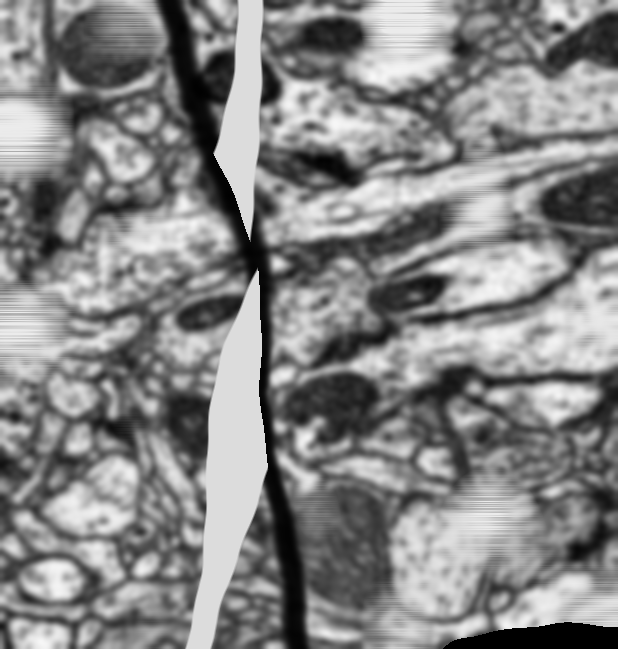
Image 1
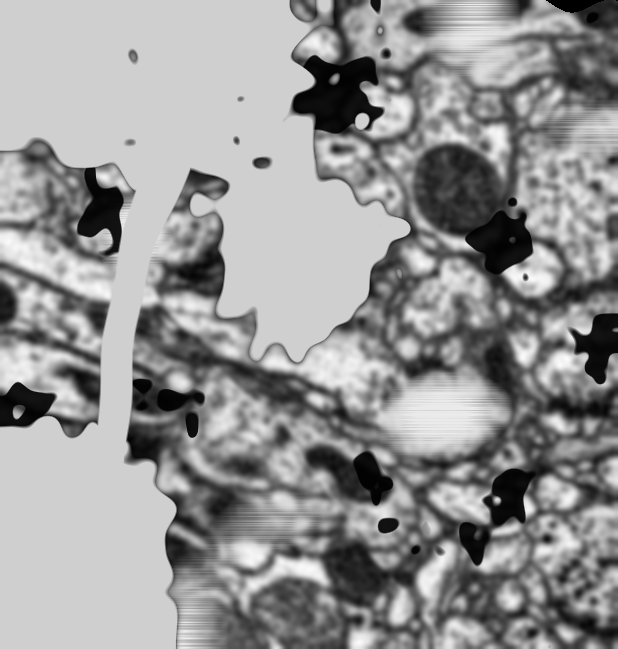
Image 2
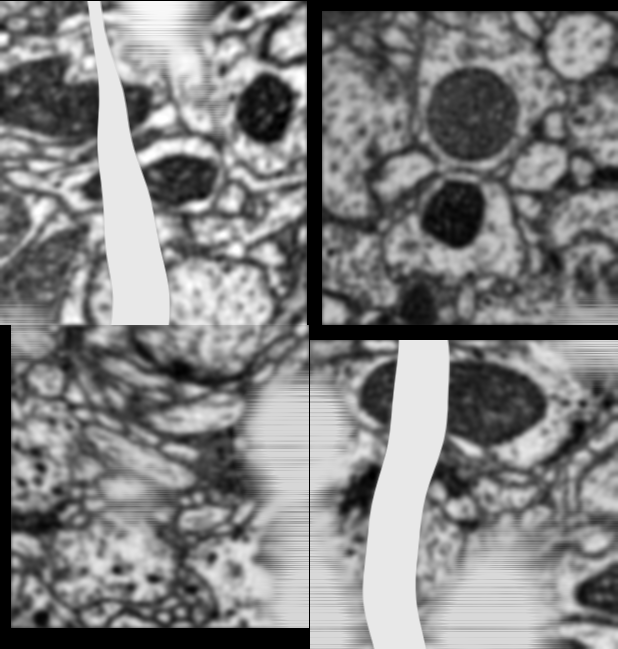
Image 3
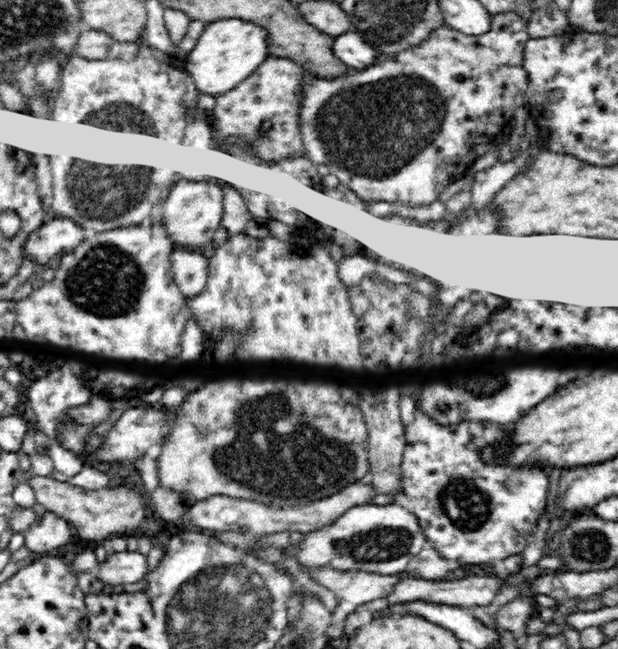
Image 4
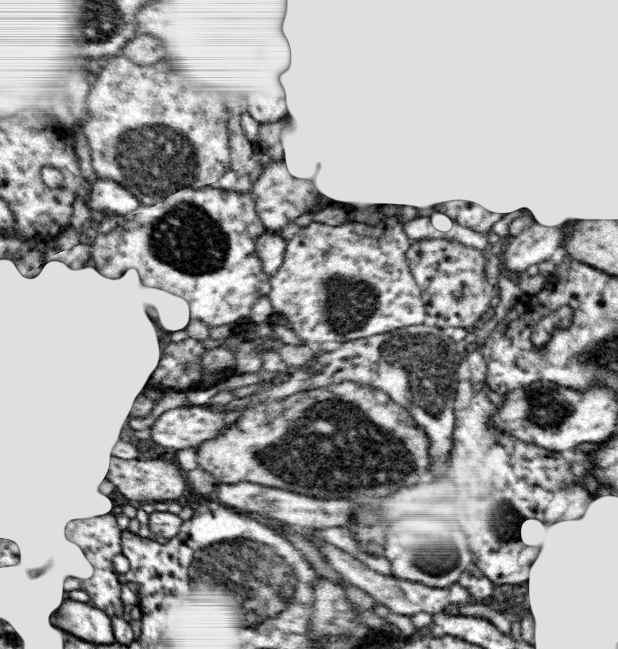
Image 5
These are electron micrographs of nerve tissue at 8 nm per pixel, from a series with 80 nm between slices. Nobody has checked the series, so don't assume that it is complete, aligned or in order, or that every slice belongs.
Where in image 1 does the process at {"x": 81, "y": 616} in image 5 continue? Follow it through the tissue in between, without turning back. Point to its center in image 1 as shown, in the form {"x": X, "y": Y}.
{"x": 56, "y": 579}

